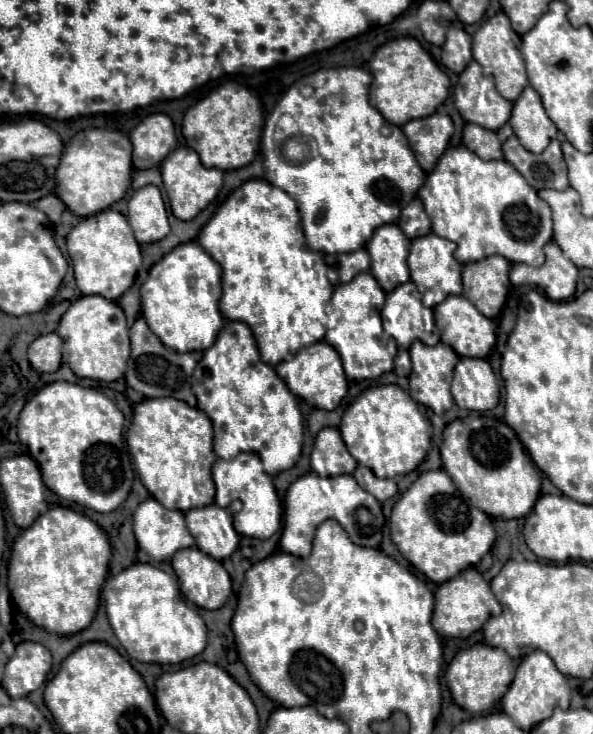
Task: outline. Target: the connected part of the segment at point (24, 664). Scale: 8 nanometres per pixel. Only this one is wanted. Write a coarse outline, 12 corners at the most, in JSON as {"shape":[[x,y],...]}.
{"shape":[[21,642],[1,686],[23,698],[45,684],[51,652]]}

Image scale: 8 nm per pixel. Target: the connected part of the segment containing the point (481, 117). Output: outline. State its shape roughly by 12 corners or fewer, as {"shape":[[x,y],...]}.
{"shape":[[475,60],[459,74],[453,98],[465,122],[493,132],[513,104]]}

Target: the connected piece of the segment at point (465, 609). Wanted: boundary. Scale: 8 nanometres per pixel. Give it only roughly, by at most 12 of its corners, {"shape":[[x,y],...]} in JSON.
{"shape":[[475,568],[434,593],[433,628],[469,638],[503,612]]}

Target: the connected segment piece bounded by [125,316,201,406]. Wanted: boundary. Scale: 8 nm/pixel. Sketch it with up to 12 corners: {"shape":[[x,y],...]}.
{"shape":[[131,326],[125,382],[145,398],[195,406],[191,378],[201,352],[179,354]]}

